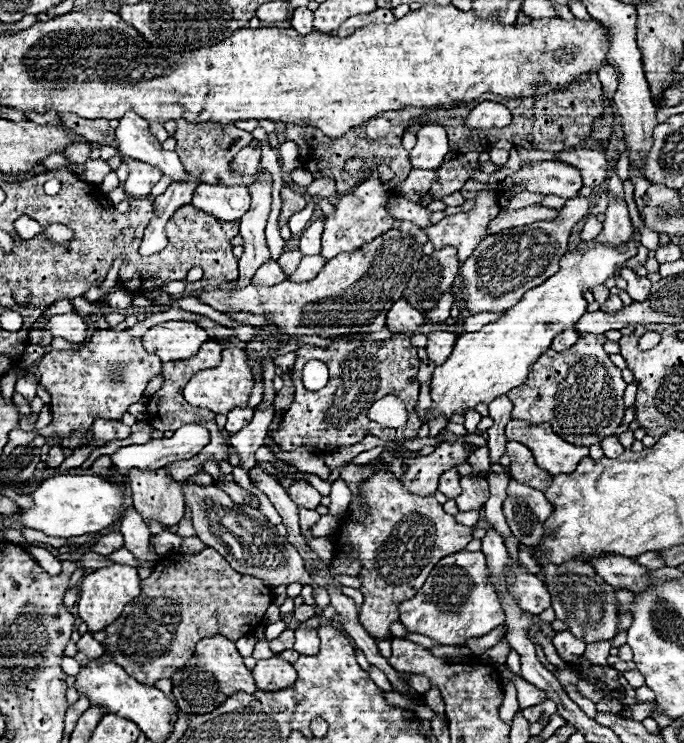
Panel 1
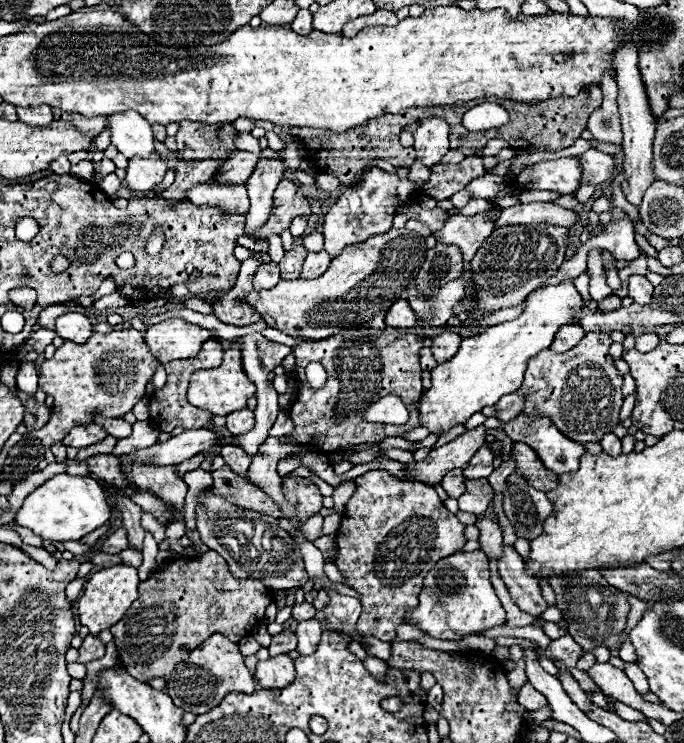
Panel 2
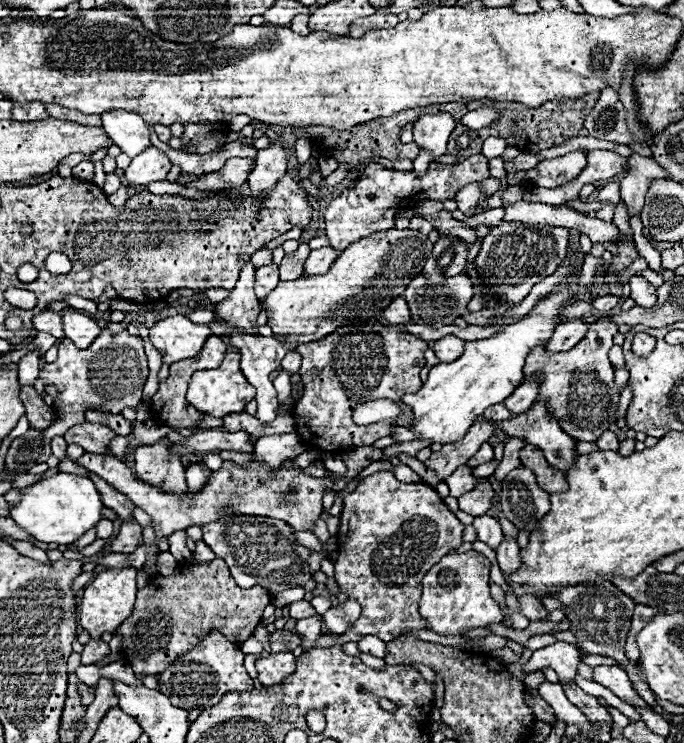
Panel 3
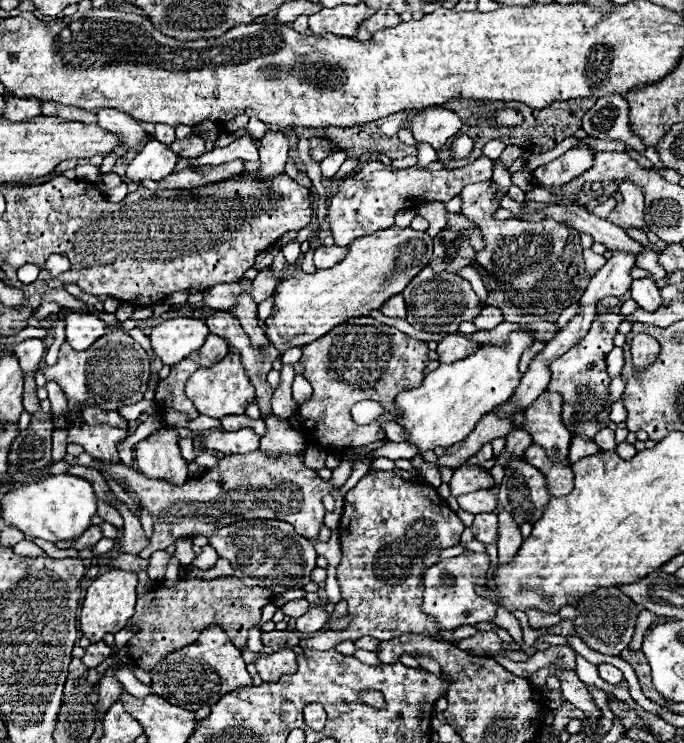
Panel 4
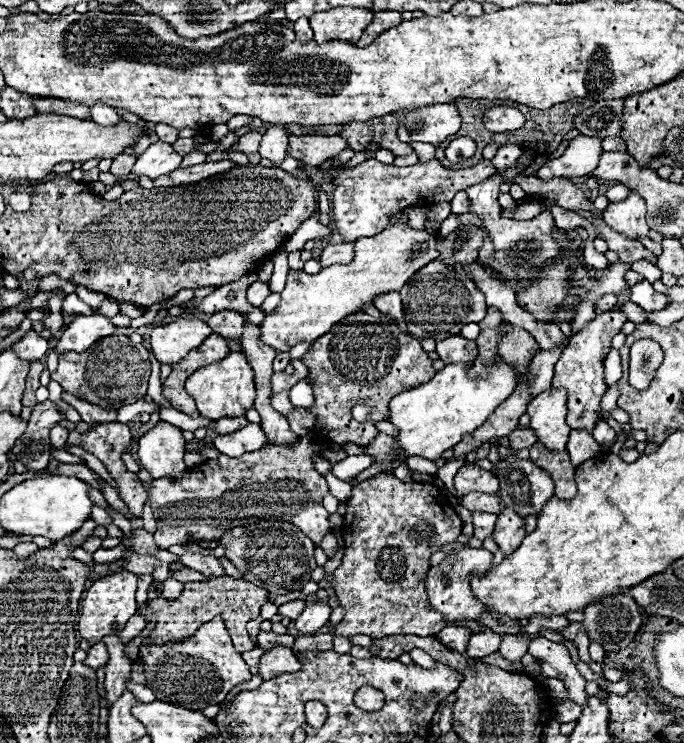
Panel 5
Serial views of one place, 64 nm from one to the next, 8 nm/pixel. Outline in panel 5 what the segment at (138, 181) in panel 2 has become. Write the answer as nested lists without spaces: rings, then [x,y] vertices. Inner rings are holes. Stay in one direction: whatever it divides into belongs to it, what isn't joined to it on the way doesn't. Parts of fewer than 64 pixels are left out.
[[[154,142],[150,144],[138,158],[134,164],[134,170],[130,174],[130,178],[140,178],[140,176],[150,176],[152,180],[158,176],[164,176],[168,172],[174,172],[176,168],[180,168],[182,156],[174,152],[174,148],[166,142]]]

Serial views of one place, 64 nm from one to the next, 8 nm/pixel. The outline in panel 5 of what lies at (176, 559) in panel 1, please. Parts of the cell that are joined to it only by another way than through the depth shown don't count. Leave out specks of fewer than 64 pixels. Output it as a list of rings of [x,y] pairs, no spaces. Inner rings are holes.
[[[220,576],[220,578],[210,578],[206,582],[186,582],[180,598],[176,602],[168,602],[164,598],[156,598],[148,602],[142,608],[142,616],[156,618],[156,628],[148,638],[142,642],[154,642],[154,644],[166,644],[170,640],[184,640],[192,636],[202,624],[210,622],[214,616],[220,616],[232,636],[234,648],[242,654],[254,648],[254,642],[248,636],[246,624],[260,614],[260,606],[268,602],[268,590],[248,582],[248,580],[236,580],[230,576]]]

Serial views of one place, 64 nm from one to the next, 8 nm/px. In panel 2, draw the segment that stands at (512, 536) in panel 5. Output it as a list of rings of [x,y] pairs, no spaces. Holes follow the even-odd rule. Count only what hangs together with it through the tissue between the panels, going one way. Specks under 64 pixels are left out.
[[[514,546],[502,548],[502,556],[498,560],[498,572],[504,584],[508,586],[514,604],[530,616],[542,616],[542,612],[548,608],[546,600],[540,594],[538,580],[524,574],[524,560]]]

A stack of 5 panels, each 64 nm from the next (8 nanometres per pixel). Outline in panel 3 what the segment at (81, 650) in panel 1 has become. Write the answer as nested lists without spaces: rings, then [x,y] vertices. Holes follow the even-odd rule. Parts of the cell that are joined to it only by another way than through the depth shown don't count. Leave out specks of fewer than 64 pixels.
[[[90,640],[84,646],[84,652],[82,652],[82,664],[96,664],[104,656],[108,656],[108,654],[110,654],[110,648],[108,648],[106,642],[102,642],[102,640]]]

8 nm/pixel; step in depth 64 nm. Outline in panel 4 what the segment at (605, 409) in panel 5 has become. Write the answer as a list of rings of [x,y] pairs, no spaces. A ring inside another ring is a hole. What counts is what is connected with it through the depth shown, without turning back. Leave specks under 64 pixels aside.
[[[622,376],[614,378],[610,382],[610,388],[608,390],[610,390],[610,402],[618,402],[622,398],[622,394],[624,394],[624,380],[622,380]]]

